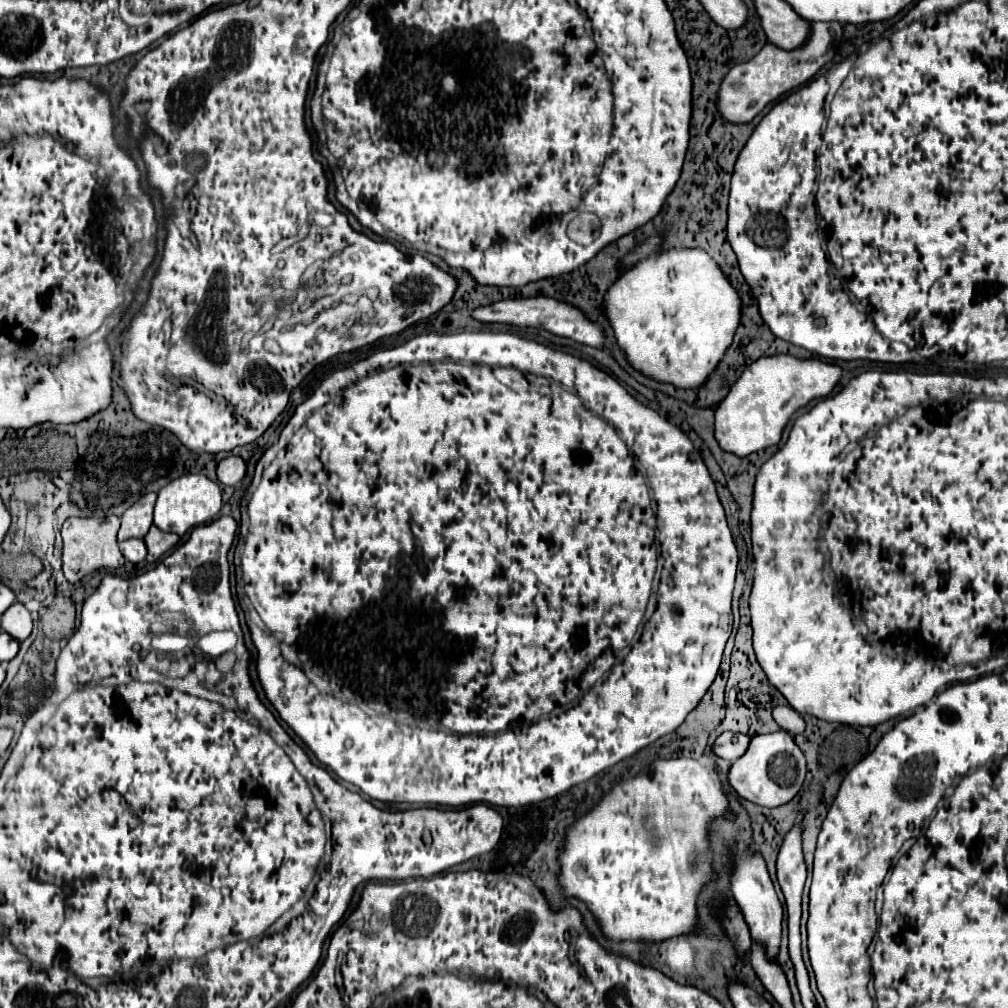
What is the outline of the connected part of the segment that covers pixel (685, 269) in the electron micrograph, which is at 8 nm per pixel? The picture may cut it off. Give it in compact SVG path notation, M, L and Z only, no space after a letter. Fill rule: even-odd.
M678 246L652 254L620 274L620 278L604 294L602 314L608 318L616 344L634 370L658 384L698 390L710 380L732 346L736 328L740 326L742 300L724 270L704 248Z

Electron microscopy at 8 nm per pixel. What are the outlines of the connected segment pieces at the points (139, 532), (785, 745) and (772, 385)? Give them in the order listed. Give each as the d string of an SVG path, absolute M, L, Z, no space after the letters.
M146 494L140 498L134 506L130 506L122 514L122 526L118 530L118 540L128 540L128 538L144 538L152 526L152 510L154 510L156 494Z
M778 730L772 734L752 736L746 754L730 766L728 784L744 800L750 800L766 808L776 808L790 802L800 792L804 776L806 776L806 760L800 748L794 744L788 732Z
M766 356L752 362L728 396L718 404L714 416L714 438L724 452L746 458L758 450L776 446L790 416L806 406L812 398L822 398L832 392L842 370L822 360L798 360L794 356Z

